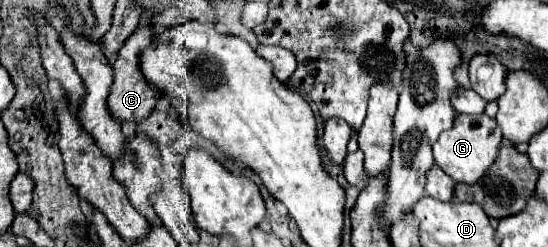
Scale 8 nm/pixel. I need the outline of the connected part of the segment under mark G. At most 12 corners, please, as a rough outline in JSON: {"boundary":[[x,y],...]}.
{"boundary":[[486,113],[456,115],[434,159],[456,183],[476,183],[502,141]]}

